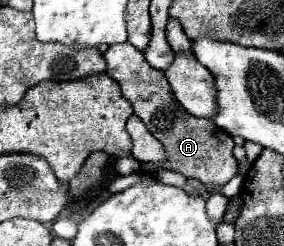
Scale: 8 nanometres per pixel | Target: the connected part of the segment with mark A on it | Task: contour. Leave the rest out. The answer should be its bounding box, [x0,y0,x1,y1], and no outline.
[105,43,239,221]

